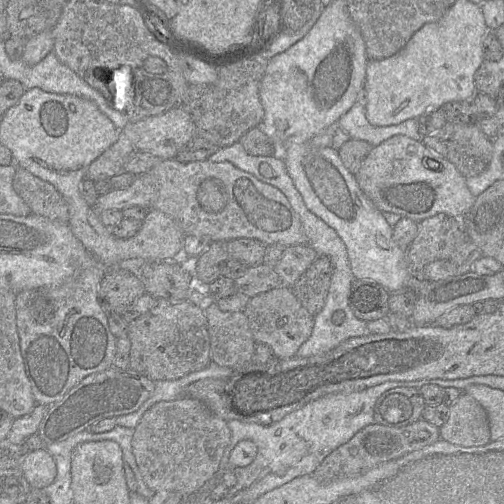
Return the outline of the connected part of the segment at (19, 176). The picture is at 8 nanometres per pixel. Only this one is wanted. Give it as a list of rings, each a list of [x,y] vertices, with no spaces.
[[[17,167],[13,187],[33,214],[60,223],[69,223],[69,206],[58,190],[29,171]]]

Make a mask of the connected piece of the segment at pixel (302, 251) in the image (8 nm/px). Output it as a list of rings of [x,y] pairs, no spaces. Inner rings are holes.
[[[307,244],[286,247],[273,268],[281,280],[282,287],[291,288],[318,257],[320,256]]]

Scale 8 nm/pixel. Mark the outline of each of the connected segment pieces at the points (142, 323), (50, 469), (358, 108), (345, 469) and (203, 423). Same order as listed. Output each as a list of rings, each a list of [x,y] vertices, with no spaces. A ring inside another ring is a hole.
[[[157,298],[156,305],[135,319],[128,327],[131,342],[130,369],[150,380],[176,380],[186,374],[205,368],[211,360],[208,322],[204,310],[189,300],[172,302]]]
[[[46,449],[24,455],[22,471],[31,489],[46,488],[55,480],[57,472],[55,460]]]
[[[362,97],[337,123],[325,128],[314,136],[310,143],[316,147],[333,147],[338,150],[349,139],[363,140],[373,147],[395,136],[404,135],[422,141],[416,119],[408,119],[391,126],[372,126],[366,119]]]
[[[424,419],[403,427],[385,426],[374,422],[358,431],[348,442],[327,455],[313,472],[312,476],[320,483],[357,477],[381,463],[422,449],[439,439],[439,428]]]
[[[180,397],[158,402],[144,413],[134,428],[132,453],[145,484],[151,490],[178,492],[186,498],[196,494],[217,472],[229,442],[230,430],[225,420],[213,414],[201,401],[191,397]]]

